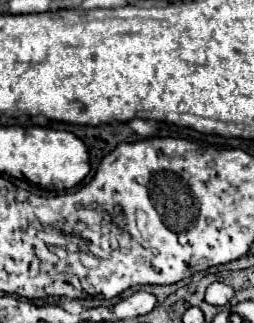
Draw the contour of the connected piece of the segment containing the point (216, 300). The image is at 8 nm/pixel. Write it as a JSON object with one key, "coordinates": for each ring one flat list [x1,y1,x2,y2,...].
{"coordinates":[[213,282,209,288,207,288,207,294,205,294,205,300,213,306,225,306,229,304,229,300,233,298,233,288,227,286,227,284,221,284,221,282]]}

